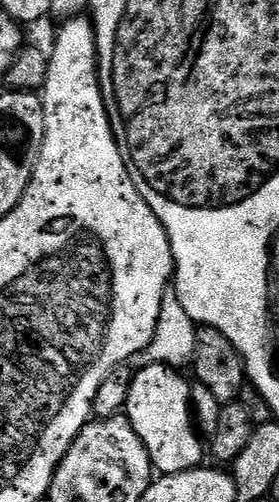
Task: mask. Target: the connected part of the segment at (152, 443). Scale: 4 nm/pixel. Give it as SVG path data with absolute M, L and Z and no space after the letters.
M147 363L140 373L138 370L131 378L125 410L133 431L137 431L141 443L145 443L149 451L152 466L163 475L184 473L204 464L205 445L191 412L191 385L179 373L182 372L170 365Z

